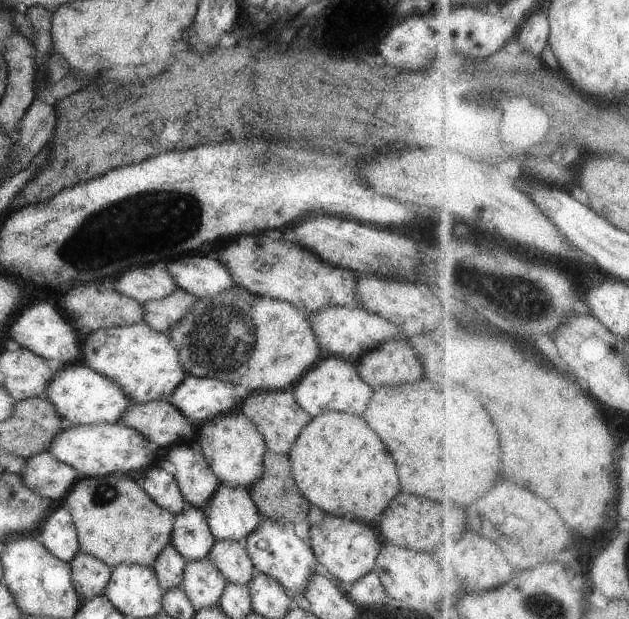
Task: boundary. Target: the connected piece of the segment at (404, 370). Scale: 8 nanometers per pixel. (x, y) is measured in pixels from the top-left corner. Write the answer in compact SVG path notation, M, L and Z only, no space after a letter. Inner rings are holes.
M407 339L386 341L353 361L359 376L370 387L404 385L424 377L422 363Z

